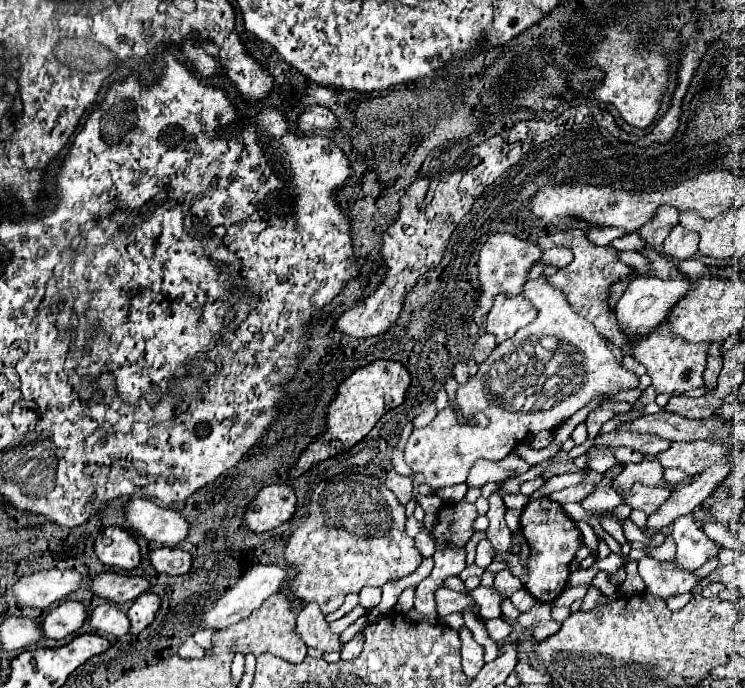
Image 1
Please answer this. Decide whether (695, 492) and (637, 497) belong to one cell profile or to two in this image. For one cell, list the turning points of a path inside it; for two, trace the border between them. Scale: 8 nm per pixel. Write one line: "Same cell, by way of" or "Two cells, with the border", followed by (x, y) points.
Two cells, with the border (649, 515), (657, 513), (659, 511), (659, 508), (673, 495), (673, 492), (675, 491), (675, 486)

